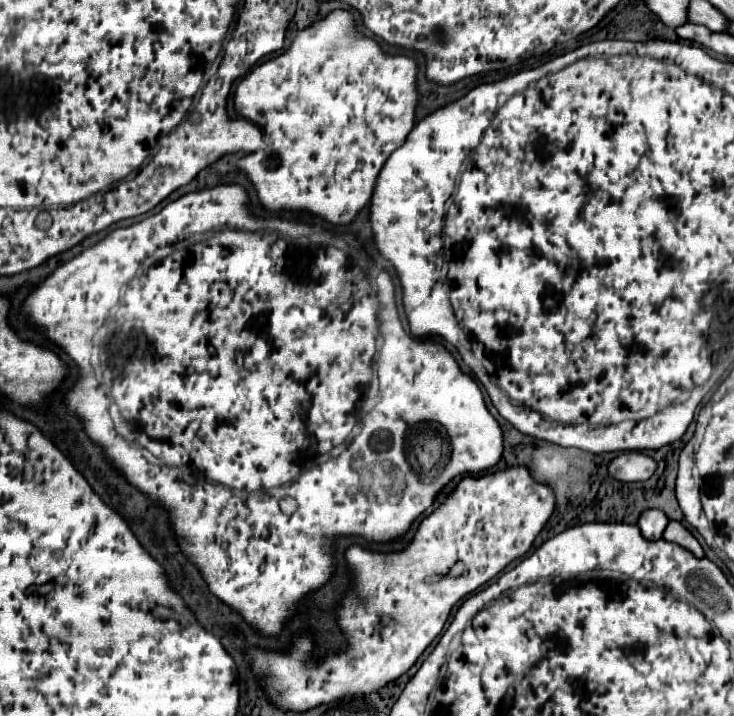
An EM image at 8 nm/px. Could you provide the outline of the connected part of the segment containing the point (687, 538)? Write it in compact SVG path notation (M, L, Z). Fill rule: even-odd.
M669 522L669 526L667 526L663 538L665 538L667 542L673 542L673 544L683 546L685 550L689 550L689 552L691 552L693 556L697 556L697 558L703 558L703 556L705 556L701 544L697 542L697 538L695 538L681 522Z

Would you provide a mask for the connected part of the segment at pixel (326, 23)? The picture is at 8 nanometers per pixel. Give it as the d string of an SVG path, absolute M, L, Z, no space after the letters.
M335 10L335 12L331 12L331 14L327 14L327 18L325 20L321 20L321 22L315 22L315 24L311 24L311 26L307 26L305 30L301 30L301 32L297 32L295 34L295 38L293 38L293 44L291 44L291 48L287 50L287 52L283 52L283 54L279 54L277 58L273 58L273 60L267 60L265 64L261 64L261 66L257 66L257 68L253 68L241 82L239 82L239 86L237 86L237 90L235 90L235 110L237 110L237 114L241 114L241 116L245 116L246 119L234 119L234 120L249 120L249 122L253 122L257 128L261 128L261 134L263 134L263 142L261 142L261 148L257 148L255 152L243 152L243 150L239 150L239 152L244 153L245 155L237 162L237 166L251 178L251 182L255 184L255 188L257 188L257 194L259 194L259 200L261 200L261 204L267 208L267 210L291 210L291 212L309 212L309 214L317 214L317 216L321 216L321 218L325 218L327 222L331 222L331 224L337 224L337 226L341 226L341 224L349 224L355 216L357 216L357 212L371 200L371 196L373 196L373 188L375 188L375 180L377 180L377 176L379 176L379 172L381 172L381 168L383 168L383 164L385 164L385 160L391 156L391 152L393 150L397 150L403 142L405 142L405 138L407 138L407 134L411 132L411 128L413 128L413 124L415 124L415 104L417 104L417 90L415 90L415 76L417 76L417 62L413 60L413 58L409 58L409 56L389 56L389 54L385 54L381 48L379 48L379 44L375 42L375 40L371 40L371 38L363 38L363 36L359 36L357 34L357 30L355 30L355 22L353 22L353 16L347 12L347 10Z

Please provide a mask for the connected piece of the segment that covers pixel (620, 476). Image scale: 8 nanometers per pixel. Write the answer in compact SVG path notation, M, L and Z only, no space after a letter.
M623 452L609 464L609 474L621 482L649 480L657 470L657 462L643 452Z

